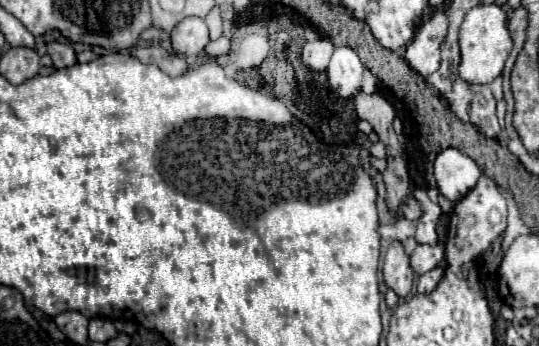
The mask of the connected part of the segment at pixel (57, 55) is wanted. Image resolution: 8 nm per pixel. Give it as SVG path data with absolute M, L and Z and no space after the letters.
M50 41L46 45L48 49L48 55L52 57L52 63L54 67L62 69L62 67L70 67L76 63L76 53L74 49L68 45L68 43L60 43L60 41Z

